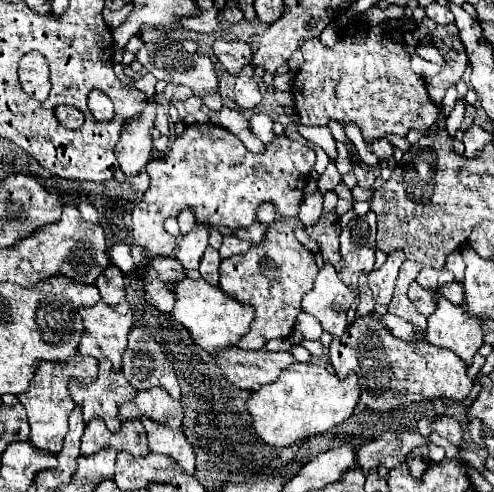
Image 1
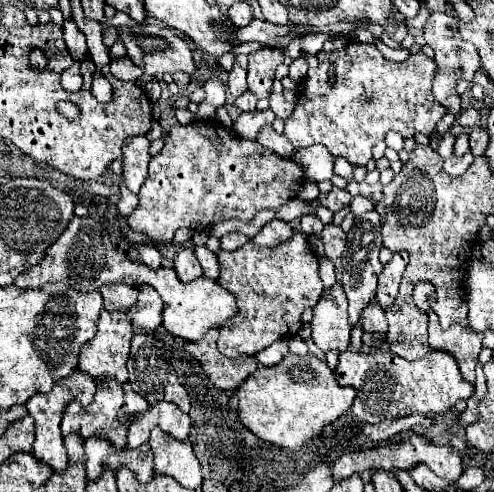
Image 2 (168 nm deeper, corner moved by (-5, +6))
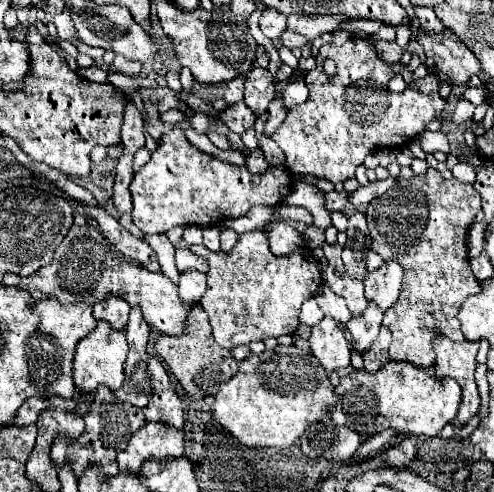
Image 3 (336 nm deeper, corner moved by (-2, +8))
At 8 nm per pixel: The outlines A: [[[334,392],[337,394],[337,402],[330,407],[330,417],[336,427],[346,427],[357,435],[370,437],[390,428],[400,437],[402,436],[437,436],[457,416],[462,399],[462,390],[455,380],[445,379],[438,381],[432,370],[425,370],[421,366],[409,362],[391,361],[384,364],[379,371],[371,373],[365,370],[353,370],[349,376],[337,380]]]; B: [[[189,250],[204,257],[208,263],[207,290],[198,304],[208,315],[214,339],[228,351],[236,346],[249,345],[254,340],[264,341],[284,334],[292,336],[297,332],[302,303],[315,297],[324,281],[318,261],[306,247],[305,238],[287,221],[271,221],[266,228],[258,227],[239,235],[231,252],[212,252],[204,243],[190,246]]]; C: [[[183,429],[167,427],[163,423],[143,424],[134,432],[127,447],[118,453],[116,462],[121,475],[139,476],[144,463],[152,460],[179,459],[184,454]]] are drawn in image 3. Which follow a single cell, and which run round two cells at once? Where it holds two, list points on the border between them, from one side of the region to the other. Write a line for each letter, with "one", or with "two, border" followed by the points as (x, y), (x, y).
A: one
B: two, border (266, 228), (268, 245), (270, 250), (276, 255), (288, 255), (297, 248), (305, 246)
C: one

